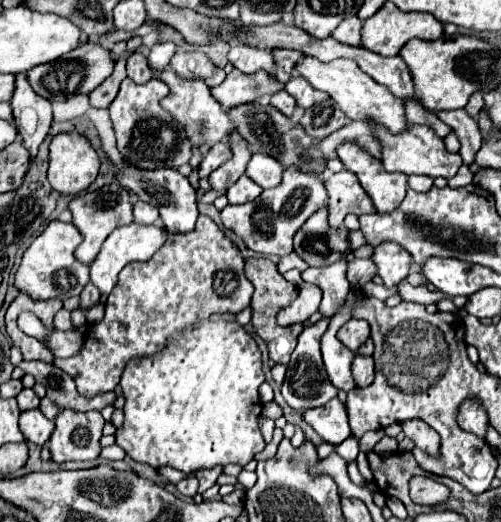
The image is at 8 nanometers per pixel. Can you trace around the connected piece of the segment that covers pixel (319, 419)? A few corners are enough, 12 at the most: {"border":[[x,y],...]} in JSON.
{"border":[[338,398],[302,412],[304,422],[332,446],[352,434]]}

